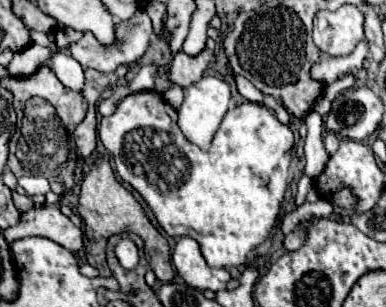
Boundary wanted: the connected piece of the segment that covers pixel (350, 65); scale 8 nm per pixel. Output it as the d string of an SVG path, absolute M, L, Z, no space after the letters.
M360 42L356 46L356 50L348 56L340 56L340 58L330 58L330 56L322 56L310 70L312 80L316 82L324 82L330 84L334 80L340 80L348 74L356 76L358 70L362 68L362 60L368 56L368 48L366 42Z

